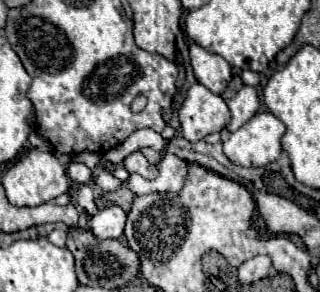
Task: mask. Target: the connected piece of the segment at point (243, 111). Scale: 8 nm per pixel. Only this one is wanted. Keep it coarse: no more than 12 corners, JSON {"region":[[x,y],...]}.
{"region":[[242,87],[230,101],[226,131],[240,129],[260,107],[254,87]]}

